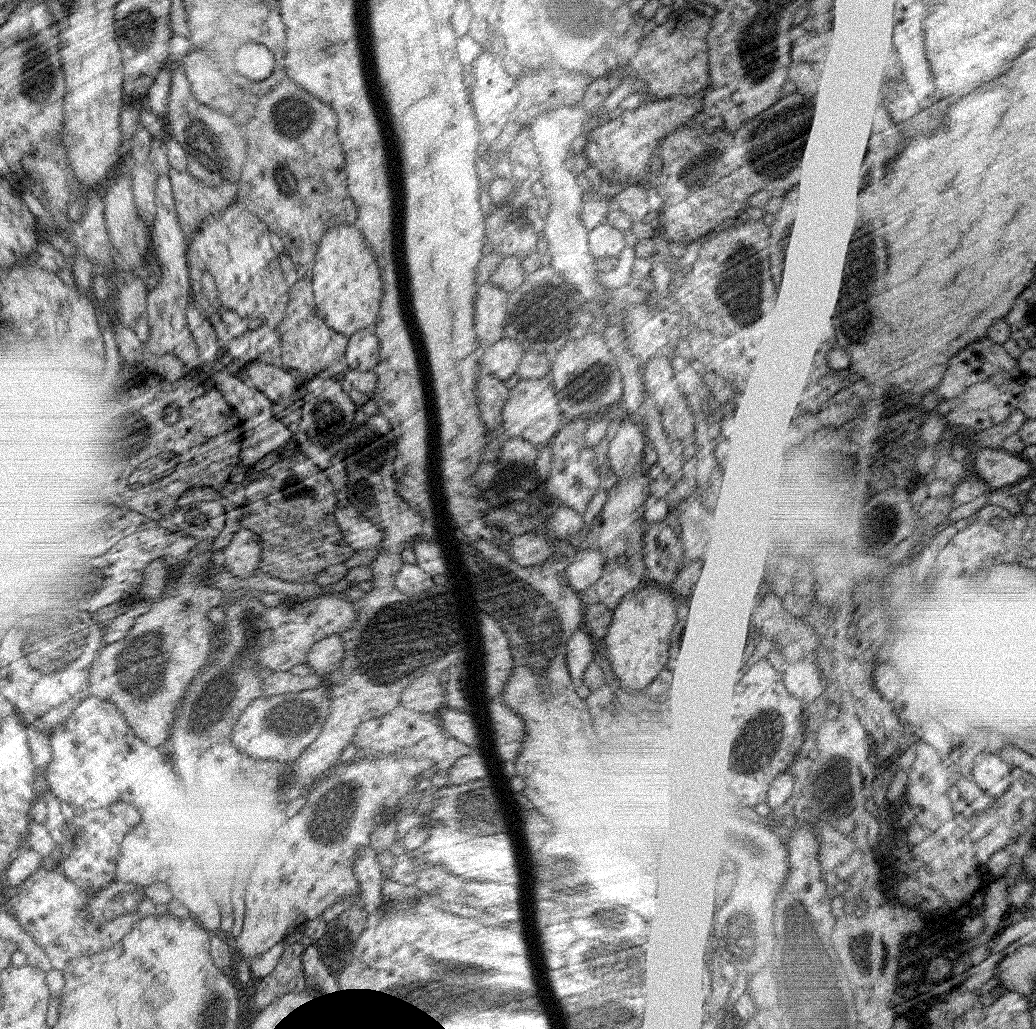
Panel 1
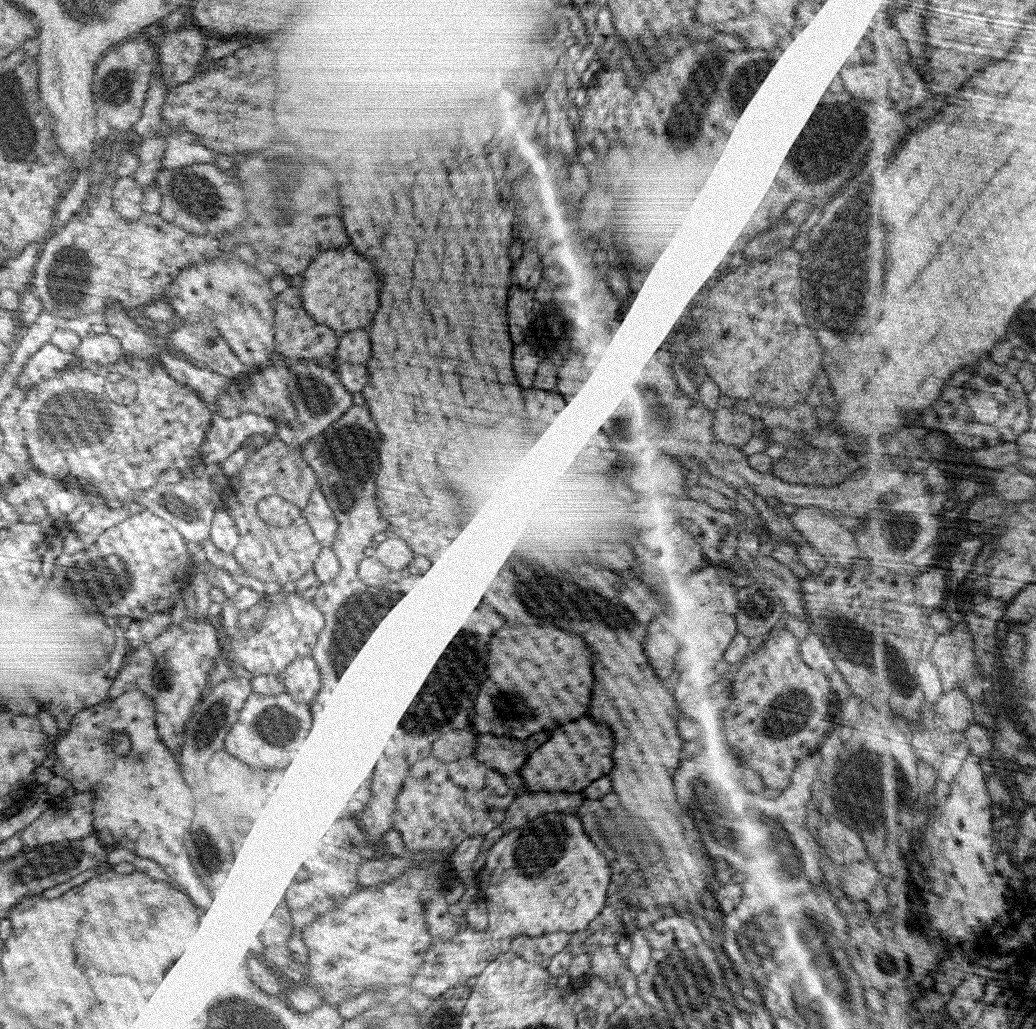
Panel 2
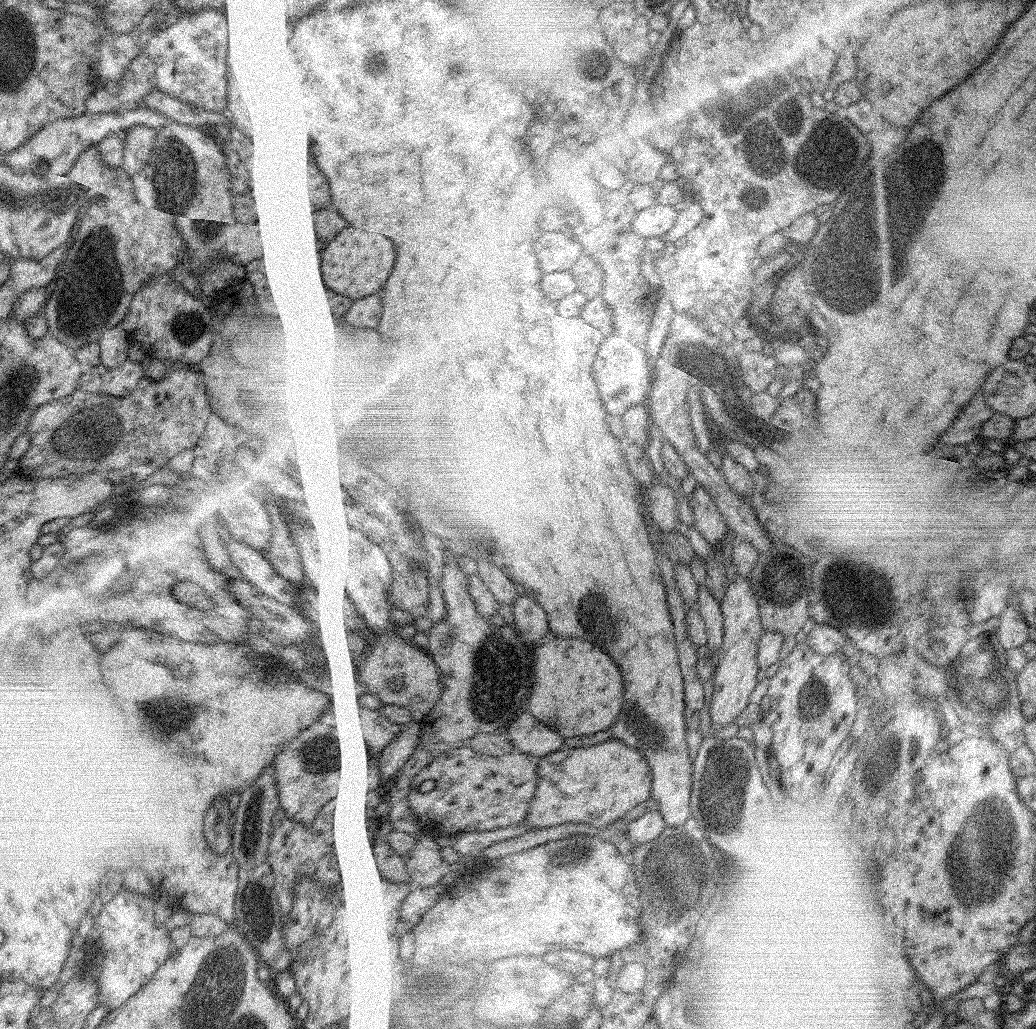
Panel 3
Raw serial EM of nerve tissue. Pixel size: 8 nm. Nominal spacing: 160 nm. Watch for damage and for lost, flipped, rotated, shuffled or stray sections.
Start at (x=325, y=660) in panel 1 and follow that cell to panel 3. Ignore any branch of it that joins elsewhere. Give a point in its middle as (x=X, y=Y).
(x=399, y=752)

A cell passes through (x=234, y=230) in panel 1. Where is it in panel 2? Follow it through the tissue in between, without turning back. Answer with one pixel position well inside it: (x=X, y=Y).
(x=230, y=295)

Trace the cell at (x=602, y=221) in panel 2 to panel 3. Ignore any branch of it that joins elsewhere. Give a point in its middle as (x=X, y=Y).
(x=653, y=222)

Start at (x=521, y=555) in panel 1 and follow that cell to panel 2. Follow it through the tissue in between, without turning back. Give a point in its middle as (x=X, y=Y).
(x=616, y=557)

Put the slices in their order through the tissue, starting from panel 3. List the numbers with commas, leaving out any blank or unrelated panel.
3, 2, 1

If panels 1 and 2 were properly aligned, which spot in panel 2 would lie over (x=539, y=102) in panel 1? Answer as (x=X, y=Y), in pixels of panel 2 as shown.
(x=549, y=52)

